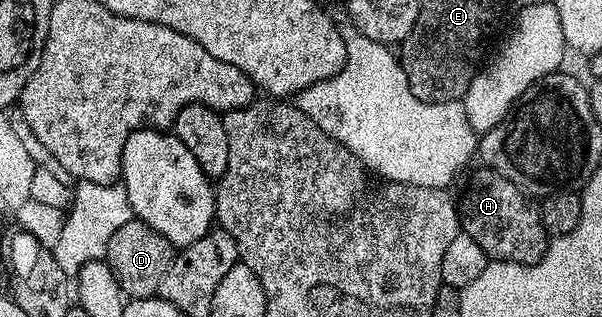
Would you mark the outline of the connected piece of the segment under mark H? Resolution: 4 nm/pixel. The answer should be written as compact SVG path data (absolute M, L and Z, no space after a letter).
M481 167L472 176L464 197L459 197L458 211L463 235L474 238L478 246L492 260L505 260L515 264L536 264L548 249L548 231L540 217L539 207L525 196L514 182L502 174Z

